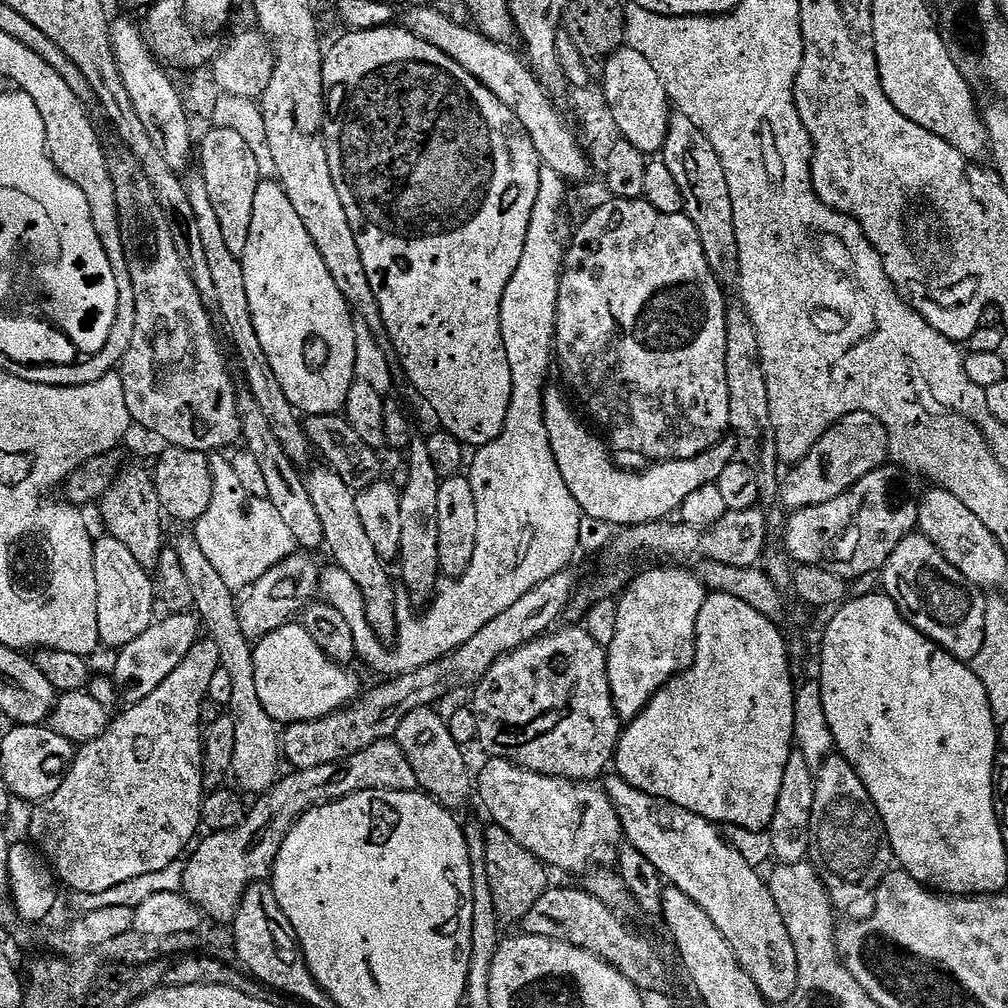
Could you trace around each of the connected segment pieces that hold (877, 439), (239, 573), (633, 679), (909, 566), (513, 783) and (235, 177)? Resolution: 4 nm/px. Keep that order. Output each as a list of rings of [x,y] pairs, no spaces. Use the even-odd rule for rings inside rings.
[[[856,412],[853,416],[842,417],[839,422],[828,429],[828,433],[821,438],[821,442],[818,445],[819,448],[816,448],[816,452],[813,452],[812,456],[808,457],[808,464],[802,461],[801,464],[795,465],[789,471],[792,472],[789,476],[787,473],[783,477],[780,486],[780,498],[783,507],[788,507],[788,510],[818,506],[819,504],[830,502],[831,499],[838,498],[839,495],[846,494],[854,485],[861,482],[862,478],[866,477],[866,474],[878,470],[889,459],[888,435],[882,426],[882,422],[873,420],[871,415],[865,412]]]
[[[216,454],[210,459],[214,494],[210,498],[210,506],[206,506],[206,514],[195,522],[194,535],[198,546],[202,546],[202,554],[206,554],[210,566],[218,570],[222,582],[233,590],[247,590],[279,560],[293,555],[294,541],[278,510],[274,510],[272,503],[263,495],[255,496],[240,481],[235,466],[224,456],[227,455]],[[260,532],[280,532],[280,552],[276,552],[276,548],[272,548],[272,552],[264,552],[264,540],[252,540],[252,536],[260,536]]]
[[[676,567],[680,568],[652,568],[649,572],[642,573],[637,580],[635,577],[623,589],[624,597],[621,598],[620,609],[616,612],[616,629],[612,632],[612,645],[607,645],[606,648],[612,701],[621,721],[631,722],[651,702],[652,695],[659,688],[691,668],[696,660],[698,614],[702,614],[702,606],[710,592],[709,589],[704,589],[703,582],[694,573],[684,569],[687,567]]]
[[[911,534],[890,554],[882,569],[883,576],[883,591],[900,607],[910,626],[929,636],[954,658],[965,662],[973,660],[978,650],[982,650],[988,605],[985,593],[950,566],[938,549],[922,560],[916,554],[916,534]]]
[[[511,760],[487,761],[489,764],[478,772],[478,800],[484,803],[489,812],[491,823],[496,824],[514,842],[526,846],[530,854],[534,854],[549,869],[557,868],[560,872],[586,872],[603,869],[617,863],[622,845],[622,829],[616,808],[608,800],[608,793],[599,787],[591,788],[588,782],[577,782],[575,779],[559,780],[556,776],[548,776],[544,772],[533,772],[521,768]]]
[[[209,127],[204,141],[198,144],[199,171],[206,182],[206,190],[210,194],[210,202],[214,202],[214,210],[218,213],[218,222],[222,226],[222,235],[226,237],[226,246],[230,254],[243,257],[246,242],[250,238],[250,222],[254,214],[254,194],[258,194],[258,186],[262,179],[258,158],[246,146],[245,140],[235,130],[222,130]]]

